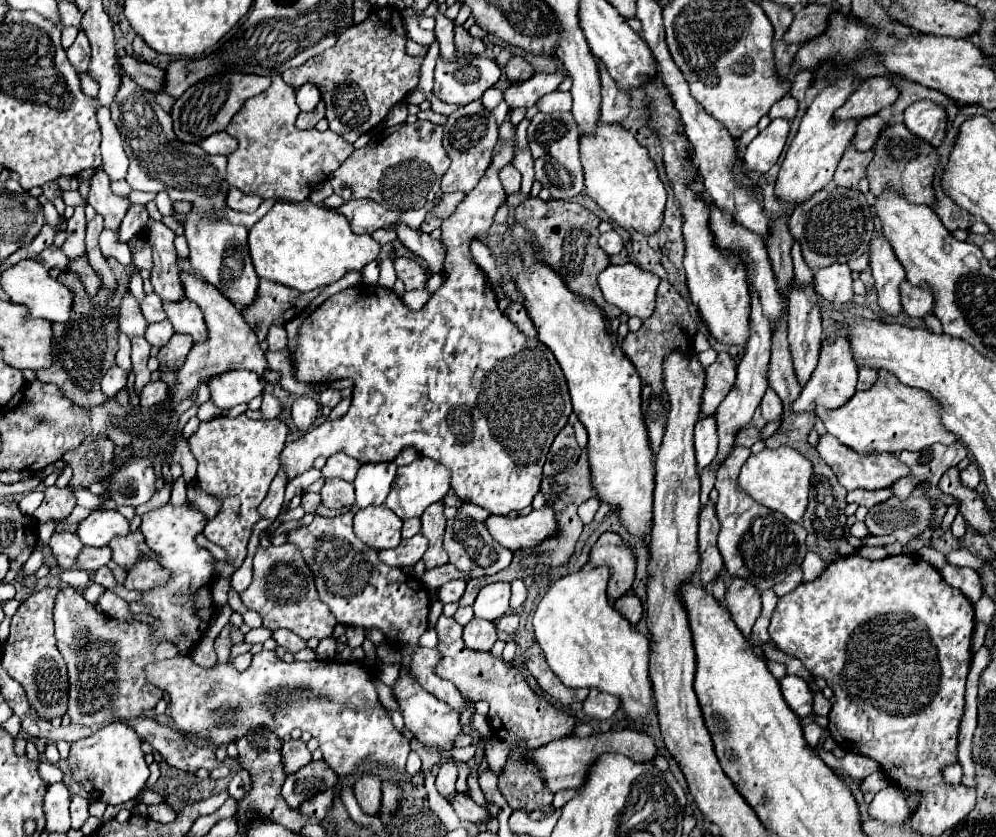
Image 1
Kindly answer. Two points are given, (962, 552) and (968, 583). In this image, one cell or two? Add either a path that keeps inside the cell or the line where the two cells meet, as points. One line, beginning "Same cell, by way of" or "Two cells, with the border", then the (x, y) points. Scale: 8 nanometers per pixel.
Two cells, with the border (948, 564), (957, 565), (958, 567), (971, 567), (972, 569), (975, 569), (977, 571)

